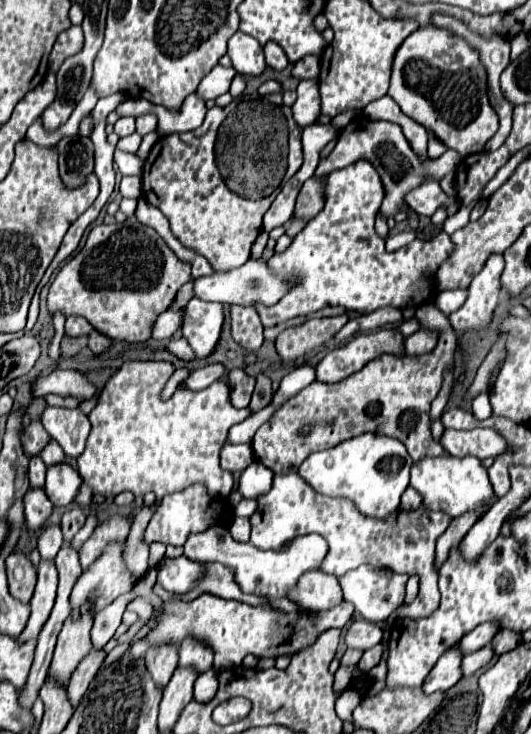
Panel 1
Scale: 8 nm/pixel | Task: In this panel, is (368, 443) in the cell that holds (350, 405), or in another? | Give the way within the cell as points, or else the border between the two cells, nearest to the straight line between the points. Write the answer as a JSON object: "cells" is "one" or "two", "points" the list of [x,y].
{"cells":"two","points":[[313,454],[314,452],[333,448],[346,440],[350,440],[350,438],[371,432],[377,435],[396,438],[396,440],[402,442],[413,461]]}

